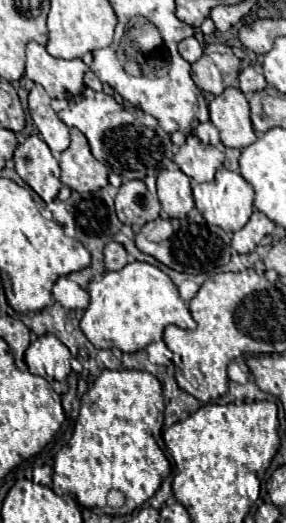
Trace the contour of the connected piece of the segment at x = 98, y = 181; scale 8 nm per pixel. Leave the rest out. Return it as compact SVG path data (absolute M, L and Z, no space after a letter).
M71 128L71 146L61 152L61 182L77 192L95 192L109 184L107 168L93 158L87 138Z

